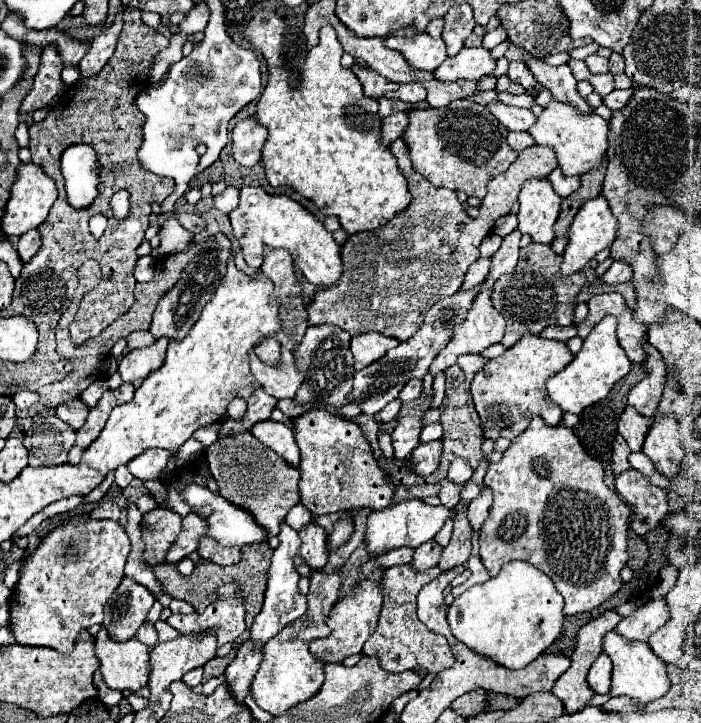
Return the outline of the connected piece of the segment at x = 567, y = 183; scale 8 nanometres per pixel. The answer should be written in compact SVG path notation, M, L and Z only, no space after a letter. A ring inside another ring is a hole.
M555 168L549 176L549 182L553 184L553 190L561 196L561 198L567 198L569 194L573 194L579 186L581 186L581 178L579 176L565 176L561 172L561 168Z

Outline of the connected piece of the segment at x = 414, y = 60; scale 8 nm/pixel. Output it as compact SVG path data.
M413 28L395 30L393 36L385 36L385 46L403 54L403 58L419 70L433 70L447 58L445 42L441 38L431 38L427 32L415 32Z

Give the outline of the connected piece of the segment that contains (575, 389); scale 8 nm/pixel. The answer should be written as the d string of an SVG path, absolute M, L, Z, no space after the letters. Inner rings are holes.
M605 316L591 332L589 336L583 340L583 348L575 354L575 358L571 360L571 364L567 364L563 370L559 370L557 374L553 374L547 380L547 392L549 398L559 404L559 408L563 412L571 412L571 414L579 414L583 412L587 406L607 398L607 394L611 392L611 386L621 380L629 368L631 362L625 356L623 348L617 342L617 320L615 316Z

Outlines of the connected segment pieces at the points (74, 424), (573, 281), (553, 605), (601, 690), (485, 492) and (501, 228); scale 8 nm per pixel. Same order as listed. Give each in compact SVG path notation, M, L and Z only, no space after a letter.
M77 398L77 400L71 400L71 402L67 402L67 404L59 404L59 406L55 408L55 414L57 414L57 418L61 418L63 422L67 422L73 430L79 430L79 428L83 426L87 414L89 414L89 408Z
M529 244L521 248L515 272L501 276L491 292L491 304L507 320L507 330L501 340L505 348L513 346L525 334L541 334L549 324L573 324L575 296L585 286L585 276L581 272L571 276L561 276L559 272L561 256L547 244Z
M513 560L503 564L499 576L489 578L483 584L477 584L469 590L465 590L461 596L457 596L449 608L447 614L451 632L459 642L463 642L469 650L473 650L479 656L491 658L493 662L517 670L533 662L539 654L543 654L561 634L563 628L563 596L555 590L553 582L539 572L535 566L523 560Z
M603 652L587 674L587 684L595 694L607 694L611 688L611 658Z
M481 488L481 494L471 502L471 506L467 508L467 520L471 524L471 528L475 532L481 530L485 518L487 518L487 512L491 508L491 488Z
M509 212L509 214L501 216L499 222L495 222L493 232L499 234L499 236L507 236L507 234L511 234L515 228L517 228L517 216L515 216L513 212Z

